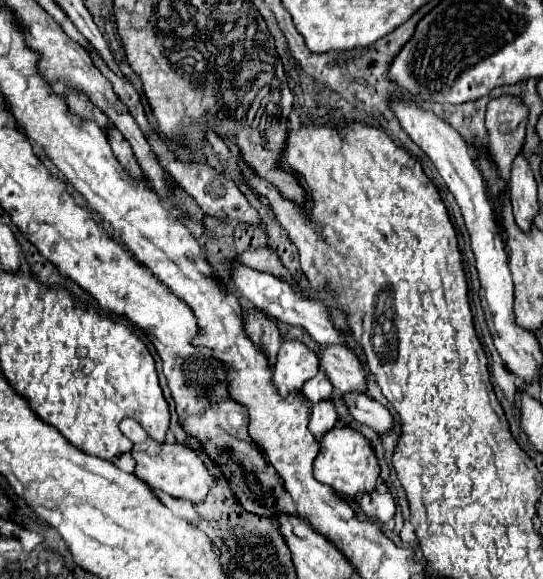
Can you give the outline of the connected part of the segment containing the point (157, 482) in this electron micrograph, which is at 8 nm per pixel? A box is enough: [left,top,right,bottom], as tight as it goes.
[120,418,214,504]

